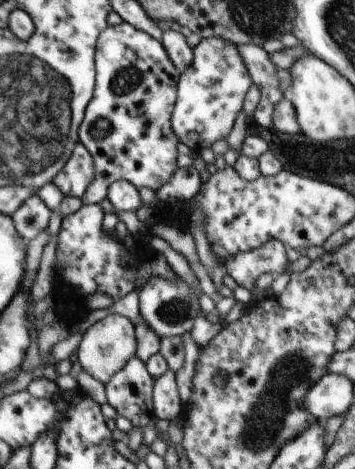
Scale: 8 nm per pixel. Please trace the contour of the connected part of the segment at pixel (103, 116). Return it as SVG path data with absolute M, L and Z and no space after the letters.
M123 22L115 27L108 26L98 35L95 51L95 89L78 131L79 142L86 147L94 163L95 180L82 195L83 205L99 205L107 198L108 187L117 180L126 180L136 188L149 187L158 191L162 185L170 182L170 177L179 169L179 141L170 119L177 99L177 84L181 74L168 59L161 41L157 41L146 31Z

